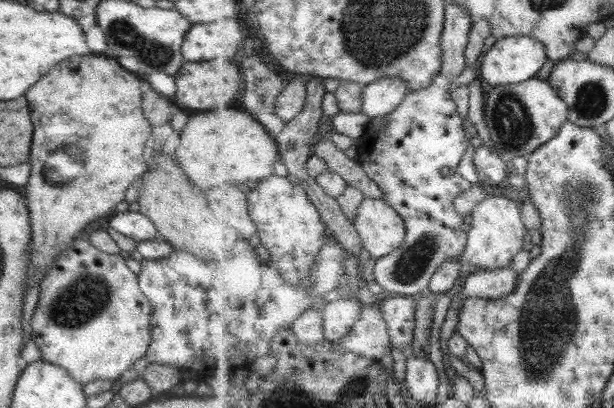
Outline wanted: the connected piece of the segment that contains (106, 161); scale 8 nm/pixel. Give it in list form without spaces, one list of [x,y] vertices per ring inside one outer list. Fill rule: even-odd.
[[[88,53],[82,57],[82,55],[78,57],[68,57],[66,61],[62,61],[62,63],[58,63],[58,65],[54,65],[50,71],[48,71],[48,75],[44,75],[42,79],[38,79],[28,91],[26,91],[26,101],[28,101],[28,107],[30,107],[30,119],[32,119],[32,127],[33,134],[31,137],[31,145],[30,147],[30,159],[29,164],[31,165],[30,175],[28,181],[23,186],[24,195],[26,195],[26,208],[29,212],[29,222],[31,229],[31,243],[29,244],[29,267],[27,267],[27,274],[25,275],[25,281],[23,281],[23,290],[26,292],[28,289],[28,279],[31,277],[43,278],[45,271],[48,269],[48,266],[51,264],[52,259],[56,257],[56,255],[61,254],[61,251],[64,248],[69,247],[69,243],[75,239],[75,235],[80,229],[84,229],[87,223],[90,221],[94,221],[95,219],[100,219],[100,217],[104,217],[109,215],[110,212],[114,212],[114,205],[116,203],[120,203],[124,199],[124,192],[131,184],[136,183],[136,179],[144,175],[144,173],[148,170],[149,165],[144,161],[144,157],[142,157],[142,153],[144,153],[144,143],[146,143],[146,139],[150,137],[150,125],[146,123],[146,119],[144,119],[144,115],[142,115],[142,109],[140,109],[140,97],[142,95],[142,91],[140,91],[140,77],[136,73],[128,71],[126,68],[123,68],[117,61],[114,59],[110,59],[100,55],[94,55],[92,57],[92,53]],[[64,145],[80,145],[82,149],[84,149],[84,169],[82,169],[82,175],[78,175],[72,183],[64,183],[58,182],[58,185],[52,185],[52,182],[46,183],[46,179],[44,179],[44,175],[42,175],[42,169],[44,169],[44,165],[46,165],[46,157],[52,153],[52,151],[56,151],[56,149],[60,149],[60,147],[64,147]]]

